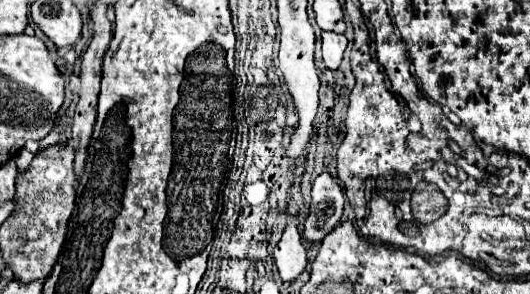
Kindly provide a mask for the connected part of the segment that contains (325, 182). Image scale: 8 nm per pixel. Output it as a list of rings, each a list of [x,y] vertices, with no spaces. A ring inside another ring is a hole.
[[[321,172],[311,188],[309,212],[303,224],[303,240],[321,242],[341,220],[345,196],[337,180],[329,172]]]

